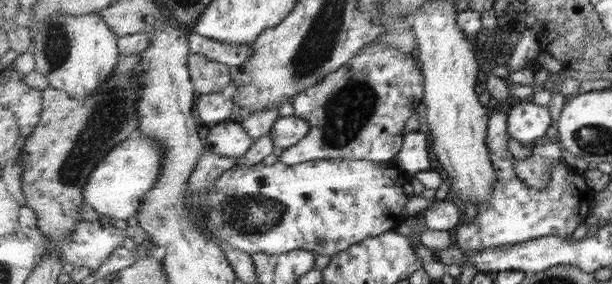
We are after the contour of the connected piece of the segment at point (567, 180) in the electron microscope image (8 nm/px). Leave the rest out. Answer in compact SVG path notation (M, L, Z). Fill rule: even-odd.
M495 111L490 115L490 122L487 130L487 147L494 161L496 172L498 172L498 181L495 184L495 192L489 202L477 206L477 214L471 222L463 221L455 233L456 245L463 252L475 252L485 250L485 248L506 247L507 245L526 243L530 240L542 239L548 236L571 237L577 230L577 226L584 224L587 216L591 213L593 200L596 191L584 182L582 173L574 171L564 162L555 164L552 167L552 180L547 186L547 190L537 190L525 184L518 173L515 171L515 158L510 156L509 148L509 115L505 112Z

